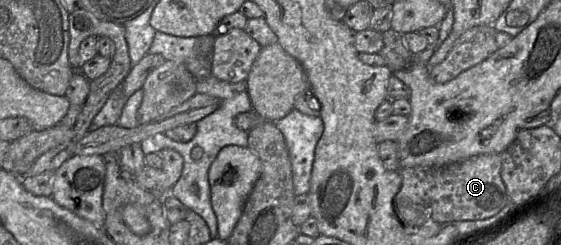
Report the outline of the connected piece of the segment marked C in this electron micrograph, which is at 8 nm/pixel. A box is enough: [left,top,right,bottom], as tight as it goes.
[394,154,509,227]

